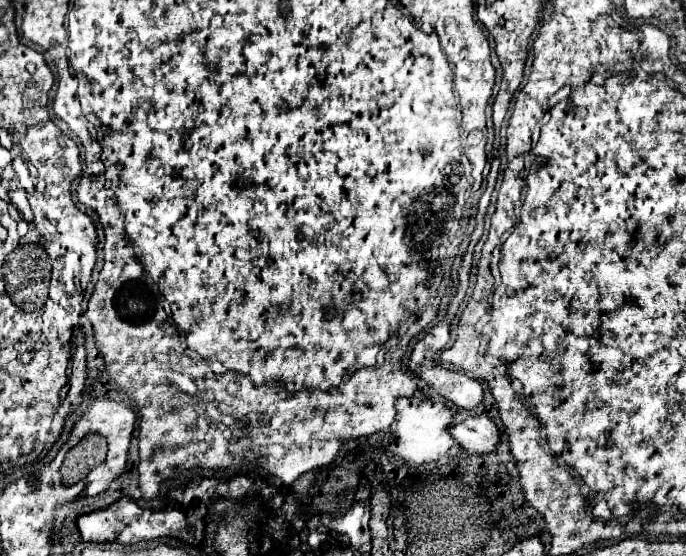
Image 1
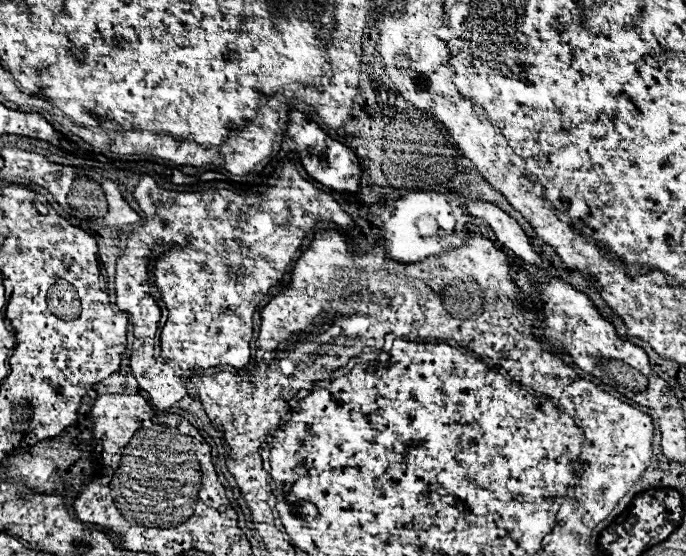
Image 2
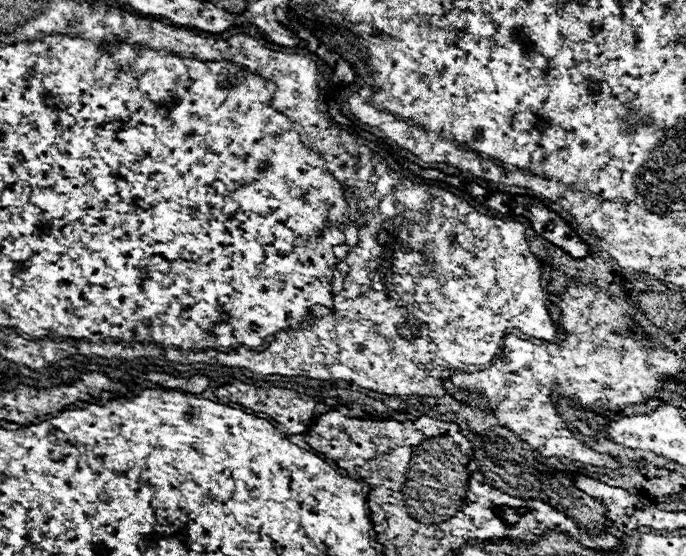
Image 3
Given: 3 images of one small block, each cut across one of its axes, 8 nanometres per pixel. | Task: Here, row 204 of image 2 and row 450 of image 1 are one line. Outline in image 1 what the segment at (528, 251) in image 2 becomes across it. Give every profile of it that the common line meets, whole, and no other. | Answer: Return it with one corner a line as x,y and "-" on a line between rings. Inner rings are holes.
486,414
470,416
466,422
452,426
450,432
468,454
490,454
500,444
500,430

